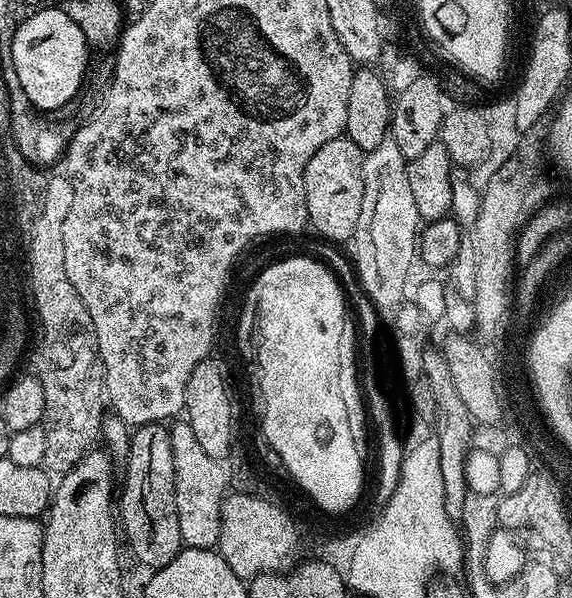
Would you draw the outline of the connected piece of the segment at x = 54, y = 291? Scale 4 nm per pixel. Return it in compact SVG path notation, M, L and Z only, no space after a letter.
M60 173L56 181L49 180L44 189L44 215L40 215L37 232L31 248L32 267L26 279L32 282L32 299L36 302L36 315L44 336L32 351L31 374L40 380L42 393L46 393L46 409L42 424L46 433L45 471L62 477L101 438L100 425L106 413L104 366L96 348L94 321L86 313L86 305L74 293L70 277L66 277L66 257L62 250L62 225L74 201L74 189L67 174Z

